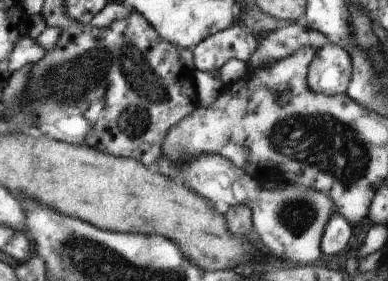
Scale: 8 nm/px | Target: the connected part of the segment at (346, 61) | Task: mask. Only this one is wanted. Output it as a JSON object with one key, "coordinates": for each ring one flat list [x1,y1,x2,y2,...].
{"coordinates":[[327,42,315,50,305,76,308,88,321,95,345,94,351,77,351,59,345,49]]}

